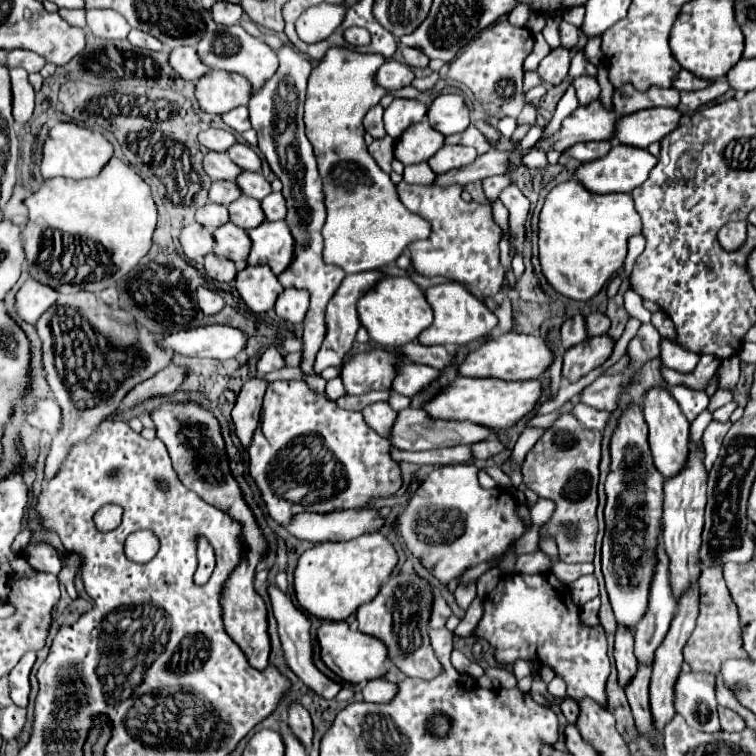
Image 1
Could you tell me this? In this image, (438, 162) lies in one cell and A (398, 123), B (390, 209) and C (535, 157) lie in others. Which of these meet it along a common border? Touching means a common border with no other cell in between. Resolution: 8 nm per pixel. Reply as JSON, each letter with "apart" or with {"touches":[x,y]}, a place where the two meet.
{"A":"apart","B":"apart","C":"apart"}

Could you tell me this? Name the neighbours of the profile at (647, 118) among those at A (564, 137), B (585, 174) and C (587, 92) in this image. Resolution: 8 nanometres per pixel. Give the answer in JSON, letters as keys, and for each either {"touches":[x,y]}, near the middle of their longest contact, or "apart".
{"A":{"touches":[614,129]},"B":{"touches":[630,144]},"C":"apart"}

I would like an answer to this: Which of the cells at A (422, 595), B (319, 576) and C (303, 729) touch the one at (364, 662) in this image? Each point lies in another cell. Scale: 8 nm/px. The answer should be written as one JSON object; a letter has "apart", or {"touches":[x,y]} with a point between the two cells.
{"A":{"touches":[377,639]},"B":{"touches":[335,621]},"C":"apart"}

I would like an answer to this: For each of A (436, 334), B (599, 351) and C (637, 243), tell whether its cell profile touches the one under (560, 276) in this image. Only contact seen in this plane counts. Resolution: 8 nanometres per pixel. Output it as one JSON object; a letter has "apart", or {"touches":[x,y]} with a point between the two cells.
{"A":"apart","B":"apart","C":{"touches":[627,249]}}

